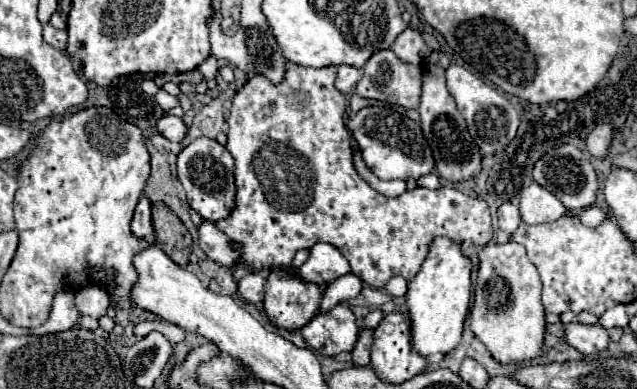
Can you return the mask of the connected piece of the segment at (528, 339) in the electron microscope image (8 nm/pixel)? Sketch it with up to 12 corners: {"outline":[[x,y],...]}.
{"outline":[[520,243],[480,251],[470,331],[500,365],[544,353],[540,275]]}

